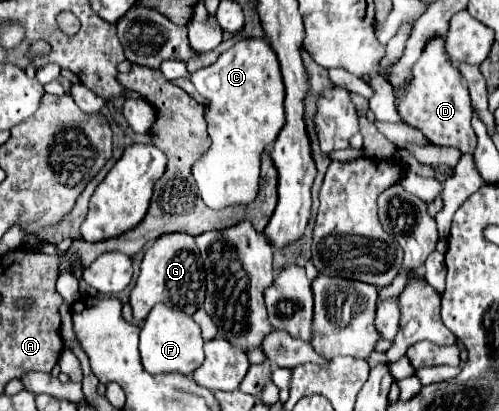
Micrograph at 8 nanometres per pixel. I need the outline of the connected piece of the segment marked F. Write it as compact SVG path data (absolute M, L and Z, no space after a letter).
M158 304L150 310L142 330L140 330L140 356L146 372L150 374L192 374L204 360L204 340L200 336L200 326L182 310L168 308L166 304Z

